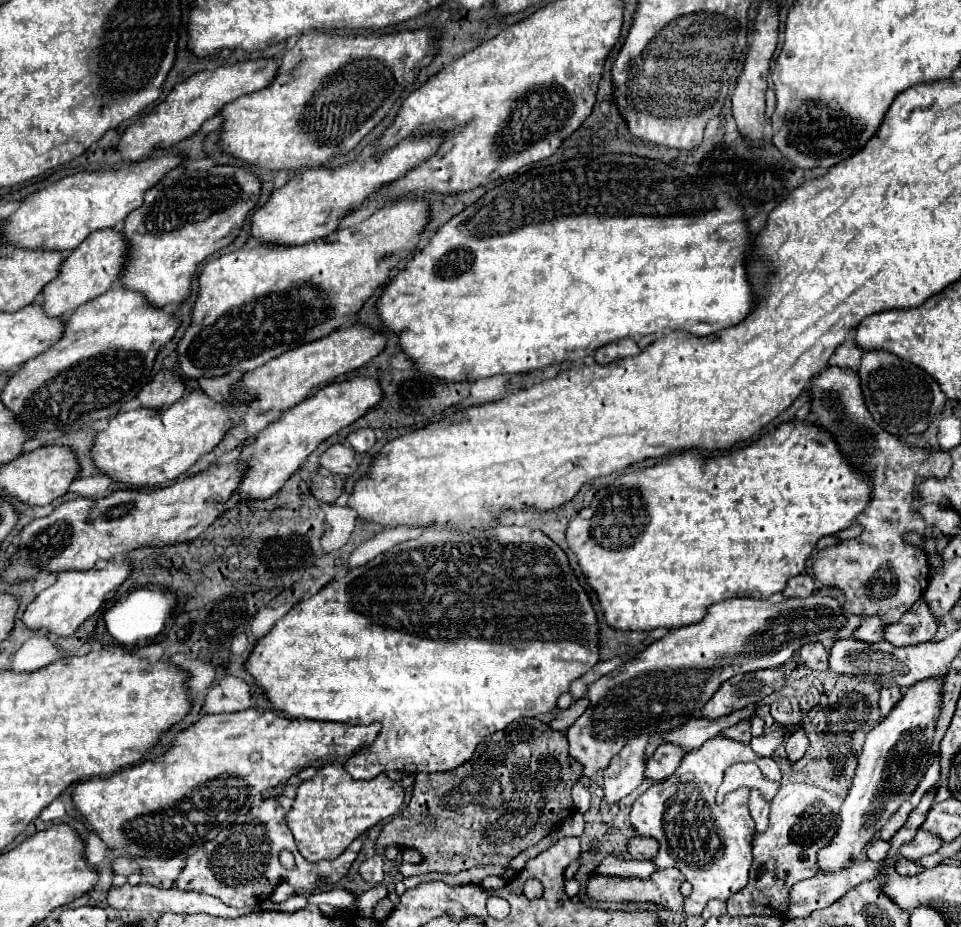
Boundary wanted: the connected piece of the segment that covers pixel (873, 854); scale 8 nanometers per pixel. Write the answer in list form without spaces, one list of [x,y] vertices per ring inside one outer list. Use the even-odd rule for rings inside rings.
[[[874,840],[870,846],[868,846],[868,858],[872,860],[872,862],[882,862],[884,860],[884,856],[886,856],[886,852],[888,852],[888,842],[884,842],[884,840]]]

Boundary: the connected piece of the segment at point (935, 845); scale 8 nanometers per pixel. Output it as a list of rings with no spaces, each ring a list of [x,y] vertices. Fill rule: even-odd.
[[[918,830],[918,832],[916,832],[916,836],[914,836],[908,844],[904,844],[904,846],[902,846],[900,854],[902,854],[904,858],[912,860],[912,862],[918,862],[920,858],[924,858],[924,856],[930,856],[930,854],[938,852],[940,844],[942,844],[940,836],[930,834],[930,832],[924,832],[924,830]]]

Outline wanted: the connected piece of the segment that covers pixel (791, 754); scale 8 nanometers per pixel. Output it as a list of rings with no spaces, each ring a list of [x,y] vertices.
[[[804,728],[792,732],[786,740],[786,754],[788,754],[788,760],[800,760],[804,756],[808,748],[808,734],[804,732]]]

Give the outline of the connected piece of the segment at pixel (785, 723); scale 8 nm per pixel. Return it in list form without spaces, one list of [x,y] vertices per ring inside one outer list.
[[[782,698],[778,702],[774,702],[770,706],[770,714],[774,718],[774,722],[780,726],[780,728],[790,728],[790,726],[802,726],[804,722],[804,712],[798,704],[796,698]]]

